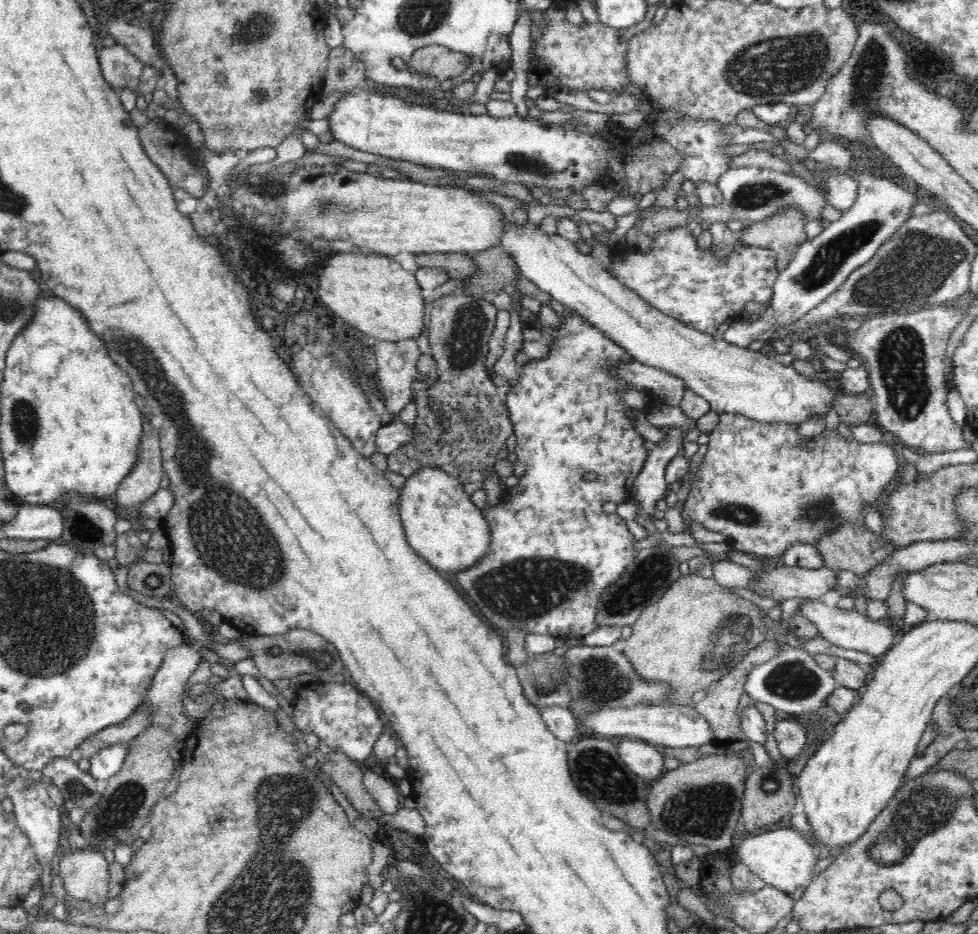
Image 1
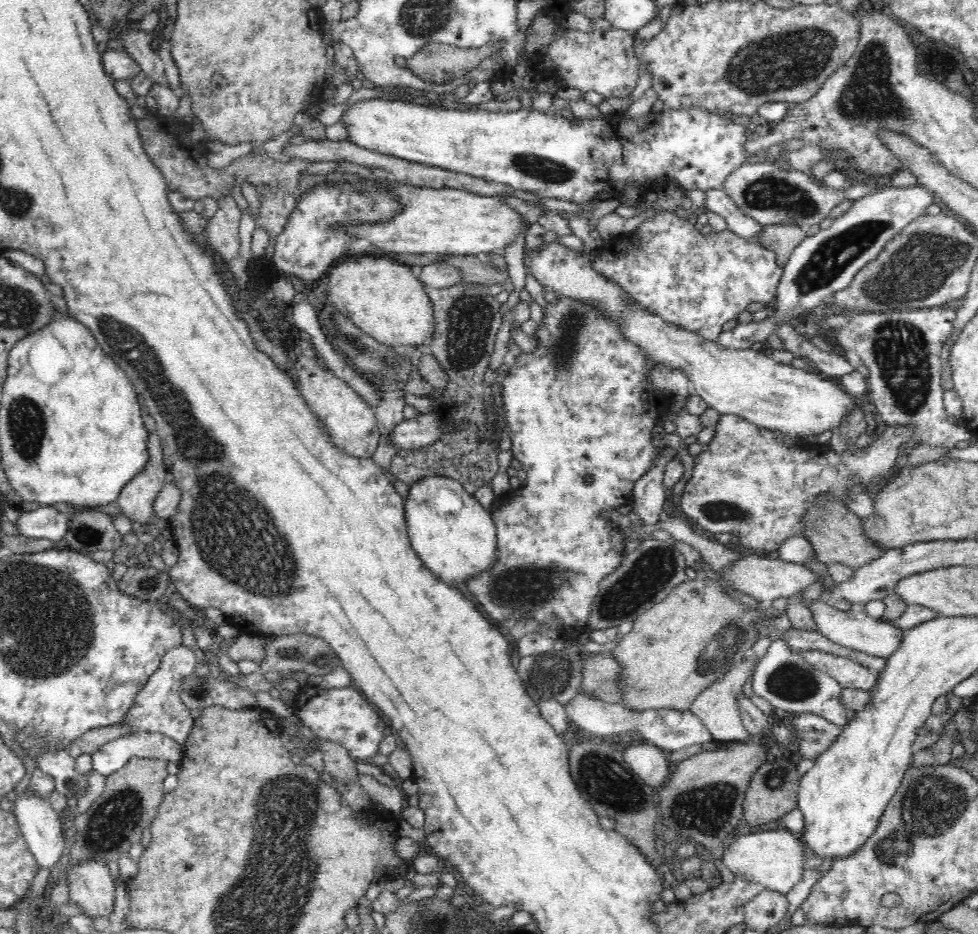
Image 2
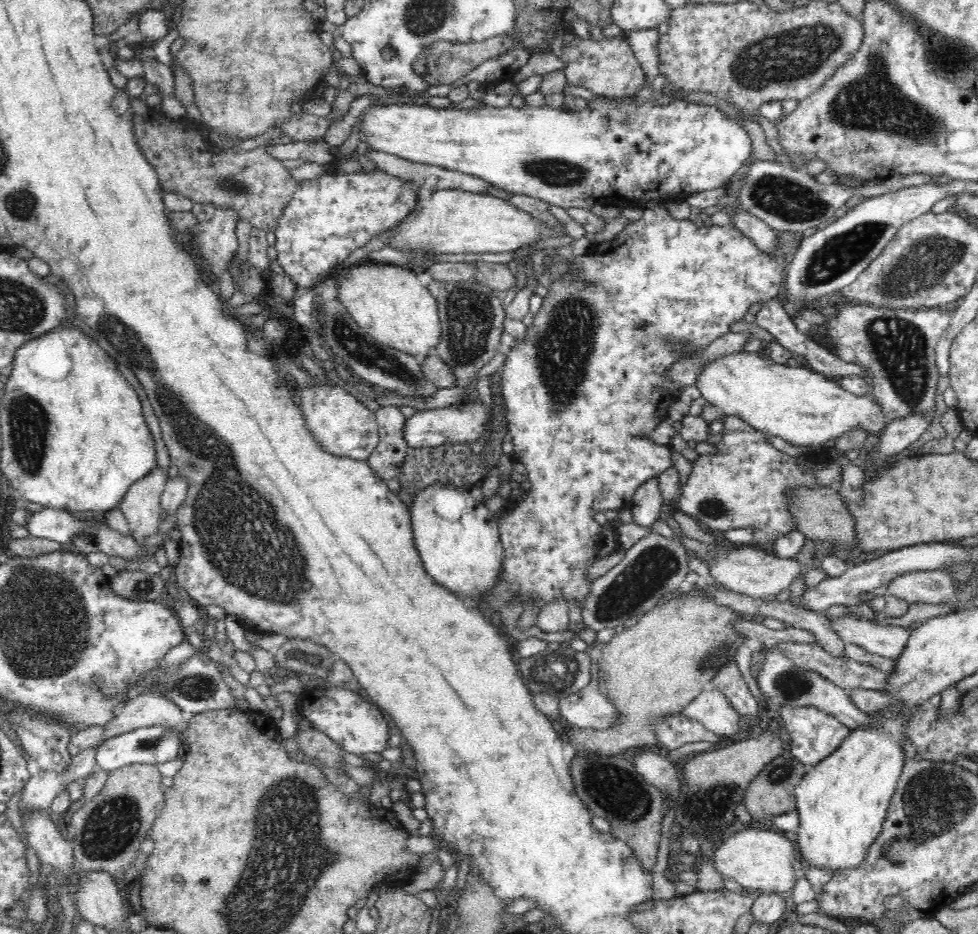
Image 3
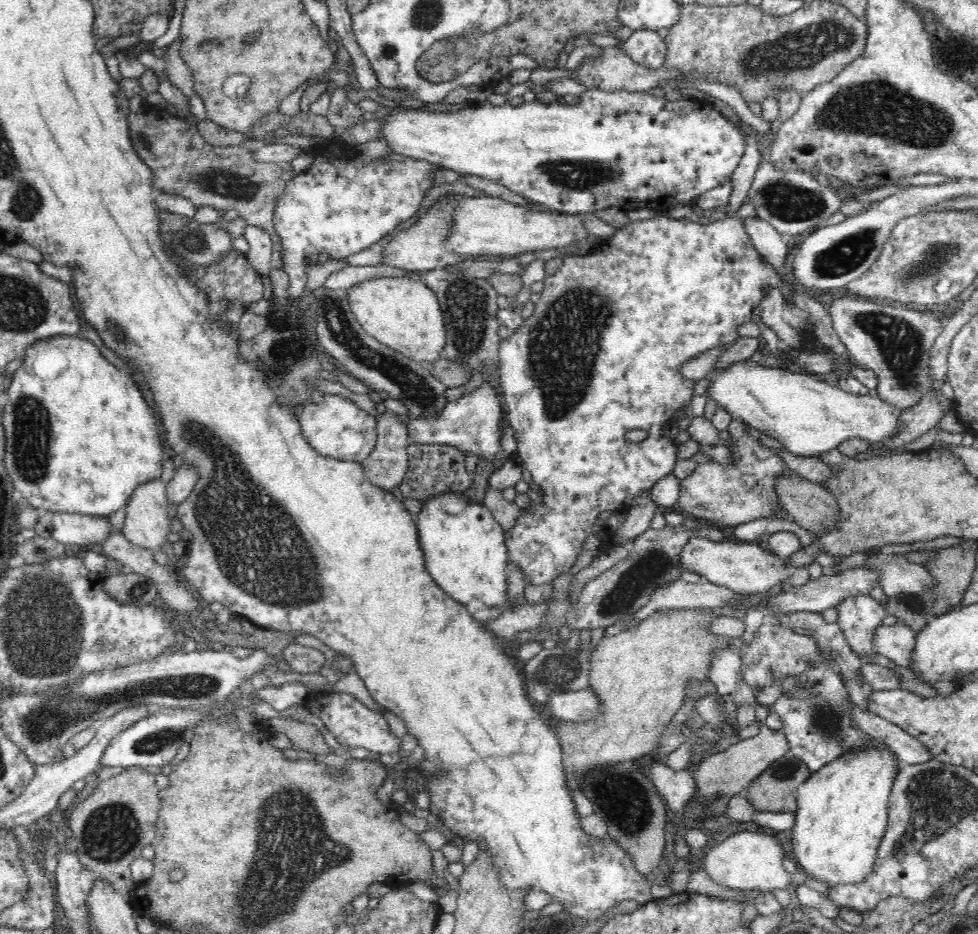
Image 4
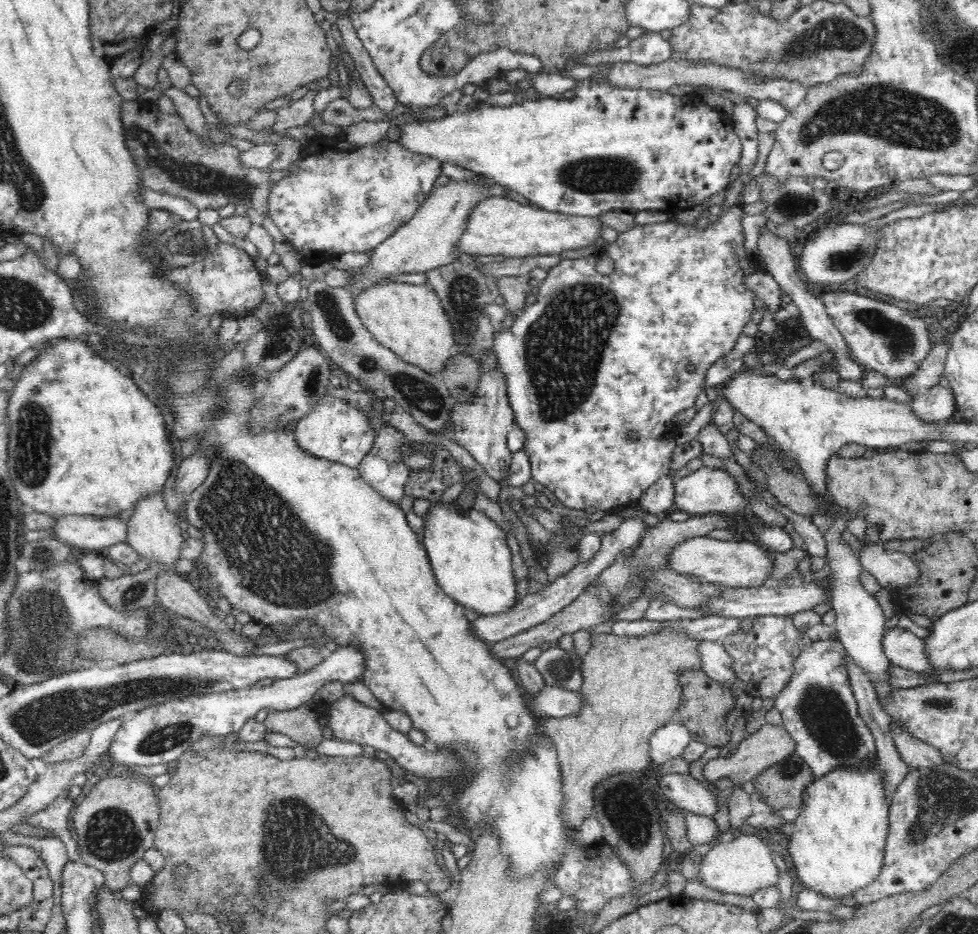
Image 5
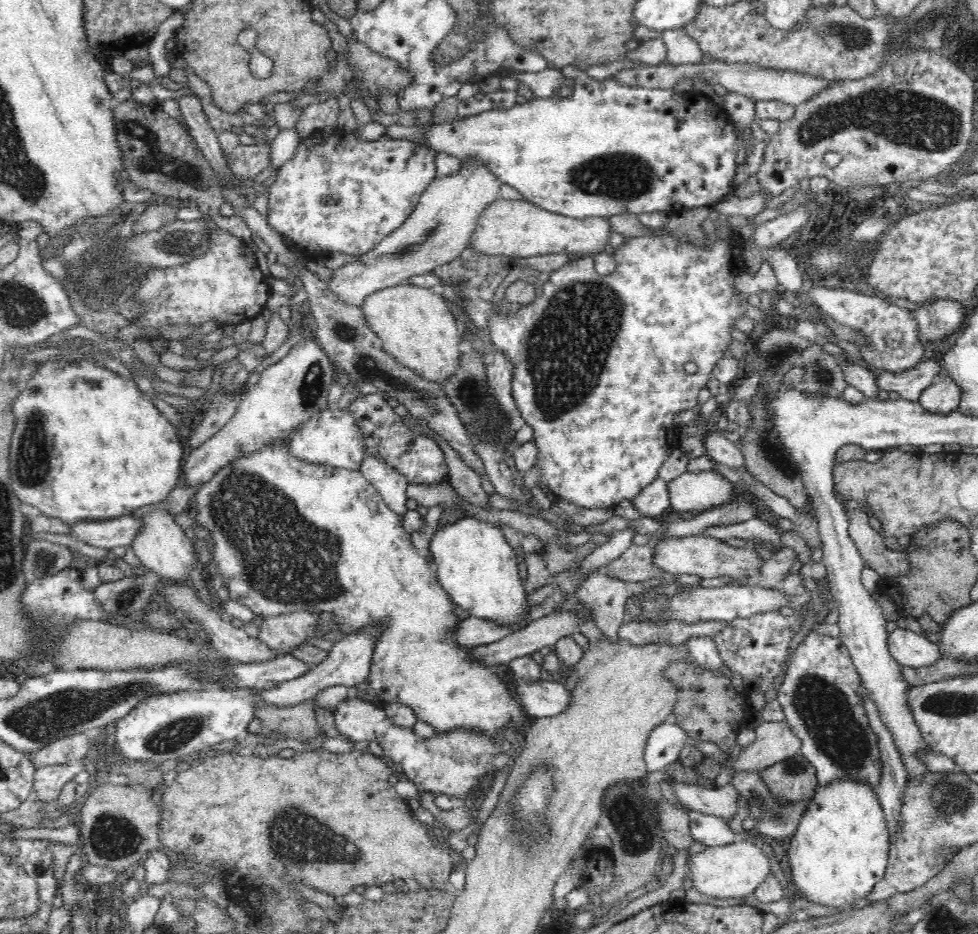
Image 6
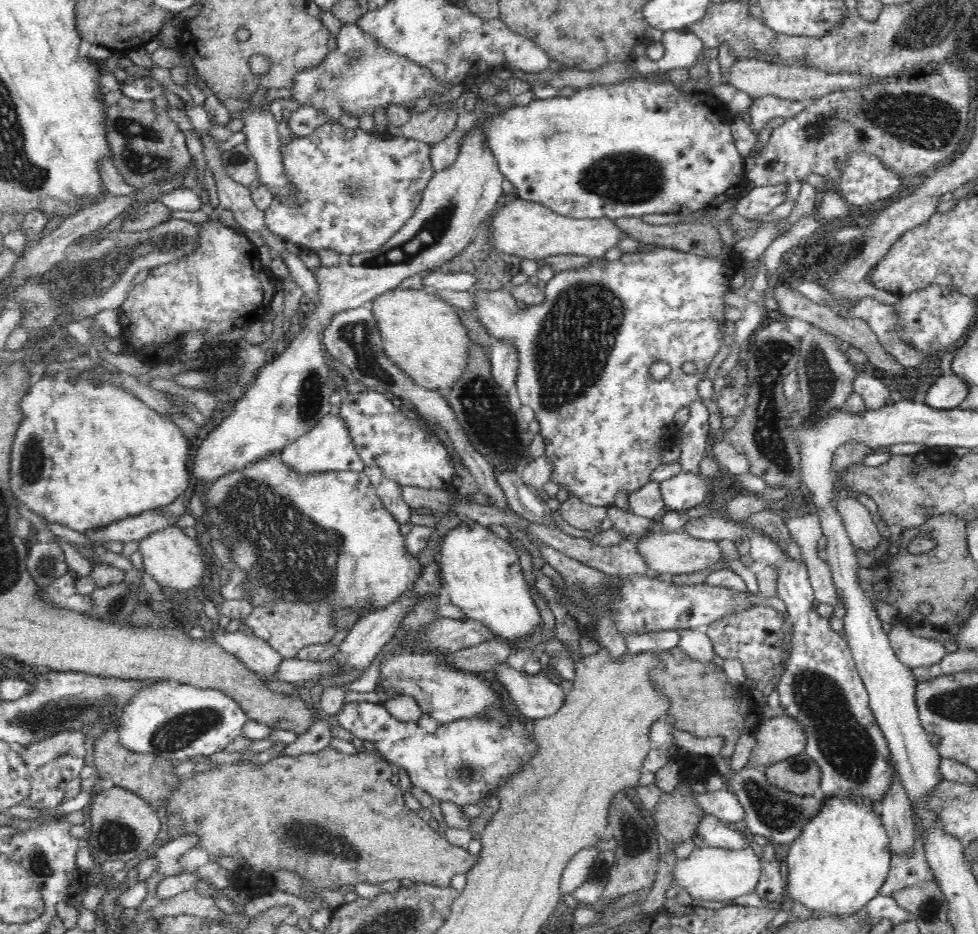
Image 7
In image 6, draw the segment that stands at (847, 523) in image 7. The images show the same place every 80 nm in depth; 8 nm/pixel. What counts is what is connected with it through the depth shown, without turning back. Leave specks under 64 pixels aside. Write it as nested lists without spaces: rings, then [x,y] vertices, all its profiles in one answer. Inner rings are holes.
[[[855,509],[849,513],[850,539],[860,551],[864,564],[875,570],[880,578],[895,579],[910,572],[910,563],[905,550],[891,551],[884,545],[884,538],[872,530],[868,523],[869,512]]]

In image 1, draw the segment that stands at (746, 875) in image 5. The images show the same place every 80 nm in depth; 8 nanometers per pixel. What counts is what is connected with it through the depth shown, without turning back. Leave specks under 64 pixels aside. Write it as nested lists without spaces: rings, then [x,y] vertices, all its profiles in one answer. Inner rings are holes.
[[[789,826],[737,842],[730,851],[730,857],[734,865],[738,862],[745,864],[766,885],[772,885],[791,896],[798,888],[805,888],[816,876],[814,868],[819,861],[817,847],[811,838],[805,838],[802,833]]]

